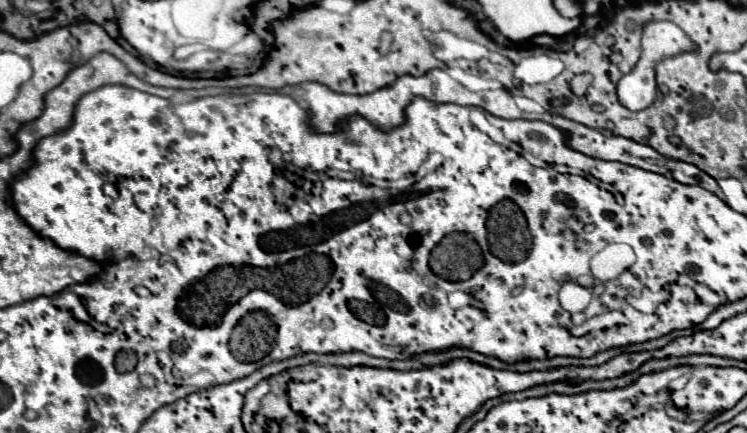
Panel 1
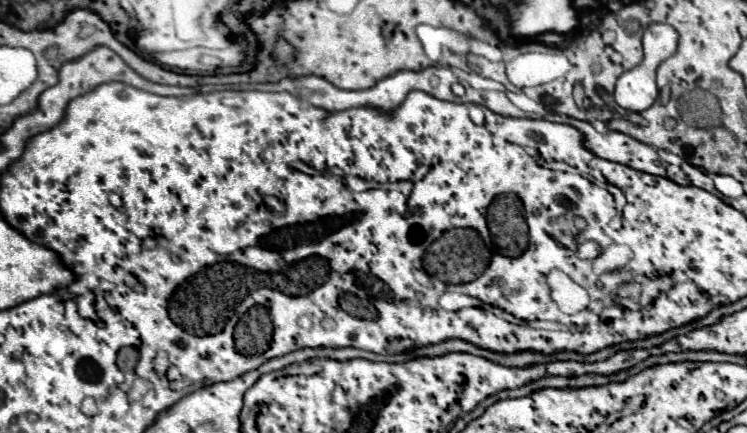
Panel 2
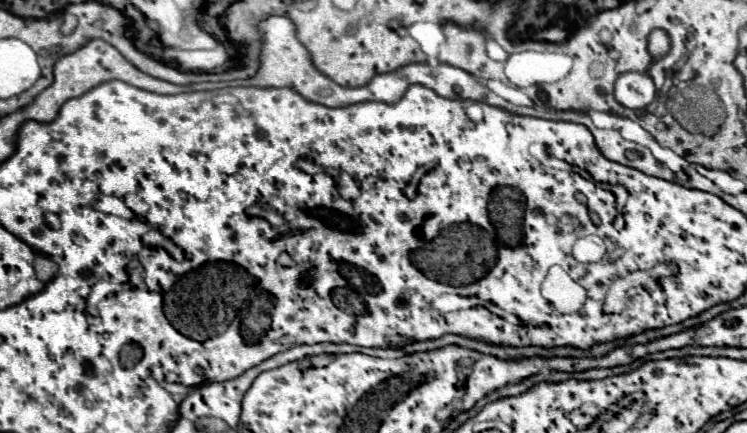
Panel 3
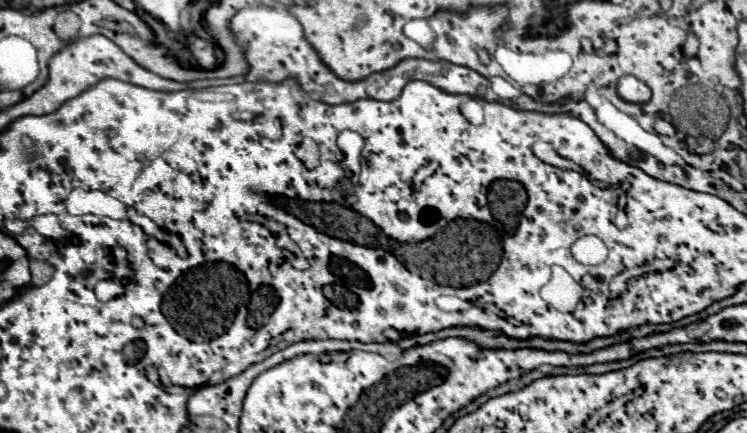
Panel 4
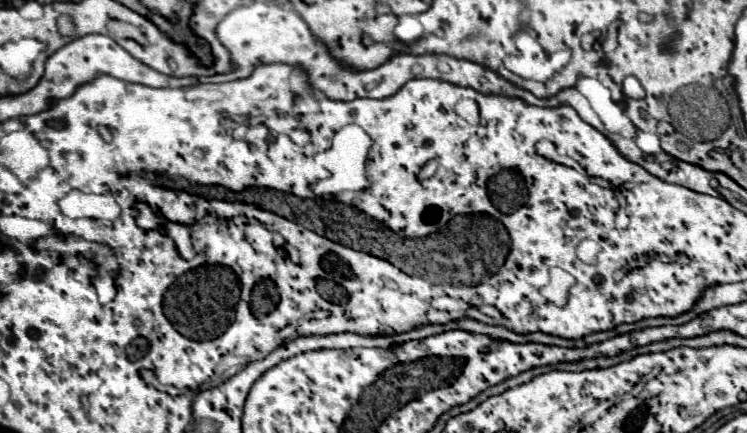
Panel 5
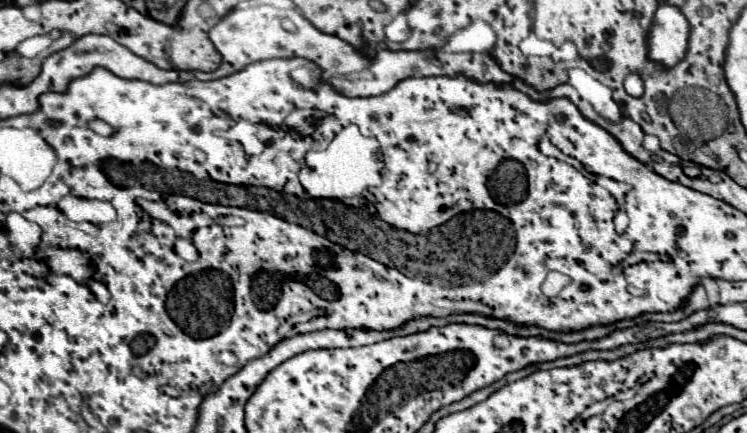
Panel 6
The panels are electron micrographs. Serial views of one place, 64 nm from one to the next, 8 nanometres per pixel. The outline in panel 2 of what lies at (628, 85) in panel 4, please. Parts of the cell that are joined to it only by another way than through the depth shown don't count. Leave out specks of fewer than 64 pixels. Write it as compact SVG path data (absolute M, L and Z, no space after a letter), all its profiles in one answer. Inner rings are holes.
M642 62L640 66L624 72L618 82L616 82L616 92L614 92L614 102L630 112L642 112L646 108L650 108L654 104L654 100L658 98L658 88L654 84L656 80L656 66L660 62Z

